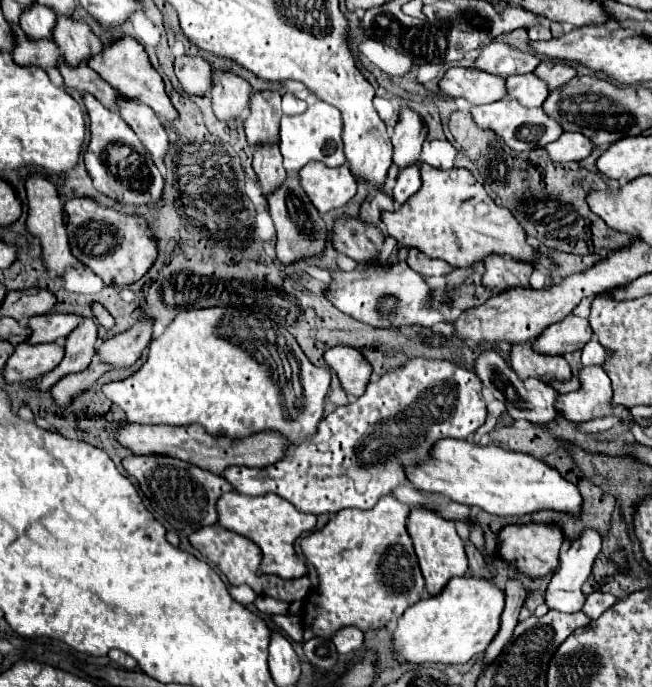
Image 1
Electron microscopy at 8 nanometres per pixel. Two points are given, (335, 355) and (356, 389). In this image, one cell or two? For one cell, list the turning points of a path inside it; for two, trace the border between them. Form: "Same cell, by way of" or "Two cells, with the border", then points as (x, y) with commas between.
Same cell, by way of (353, 388)

